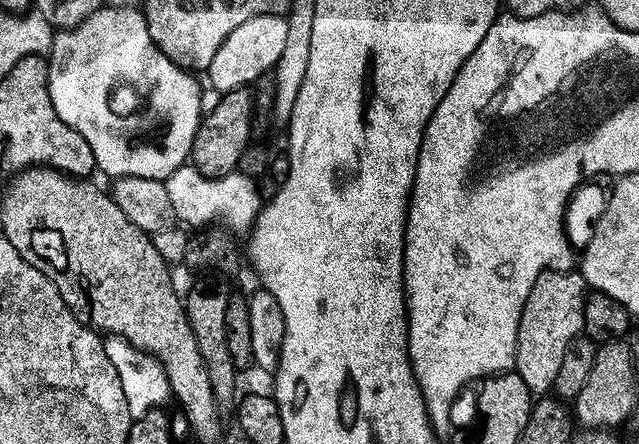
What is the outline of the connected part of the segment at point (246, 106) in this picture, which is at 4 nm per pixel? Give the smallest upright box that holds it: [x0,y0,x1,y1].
[189,87,254,179]

